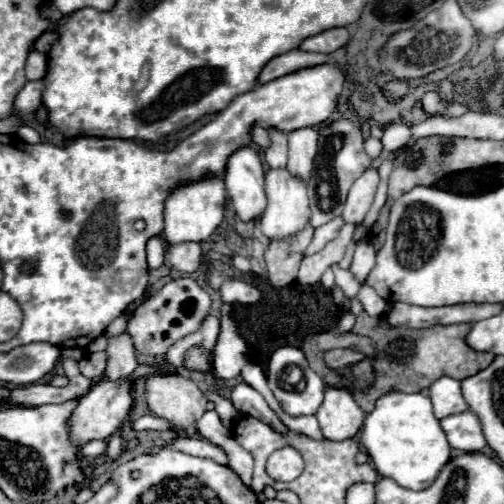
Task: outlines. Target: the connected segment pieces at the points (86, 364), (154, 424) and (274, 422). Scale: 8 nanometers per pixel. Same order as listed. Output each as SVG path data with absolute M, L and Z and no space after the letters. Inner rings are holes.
M88 352L88 354L80 360L80 372L82 372L86 378L90 378L90 380L102 378L104 368L106 368L106 352L94 352L94 354Z
M142 416L134 421L134 430L168 430L168 422L162 420L162 418L158 418L158 416Z
M240 382L232 388L230 392L230 400L234 404L234 408L242 414L254 416L258 420L264 420L266 424L270 424L274 430L278 432L286 432L288 428L278 420L278 416L270 410L270 406L266 404L266 400L262 398L262 394L258 390L254 390L252 386L248 386L246 382Z

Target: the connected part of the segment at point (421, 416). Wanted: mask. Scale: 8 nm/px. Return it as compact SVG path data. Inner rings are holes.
M390 392L382 396L376 402L376 408L364 420L360 442L368 450L380 476L392 478L396 484L402 484L402 488L410 490L428 488L450 460L450 444L446 440L446 432L432 412L430 398L420 392Z

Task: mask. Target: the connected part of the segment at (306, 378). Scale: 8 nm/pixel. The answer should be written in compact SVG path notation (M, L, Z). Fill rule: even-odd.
M282 346L272 354L268 364L268 386L288 416L316 414L322 406L322 396L326 390L322 378L308 366L304 352L294 346Z

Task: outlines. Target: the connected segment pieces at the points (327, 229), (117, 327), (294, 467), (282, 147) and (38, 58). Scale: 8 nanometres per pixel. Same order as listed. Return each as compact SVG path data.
M334 218L334 220L330 220L328 224L316 228L316 232L314 232L314 240L312 240L312 244L308 246L306 254L314 254L314 252L322 250L322 248L326 246L326 242L330 242L330 240L334 240L334 238L338 236L340 228L342 228L342 218Z
M122 314L120 318L116 318L116 320L106 328L106 334L104 334L104 336L106 336L106 338L110 338L110 336L120 336L124 330L126 330L126 316Z
M280 448L266 462L268 476L280 482L296 480L302 474L302 468L304 468L304 460L294 448Z
M268 130L272 146L266 150L266 162L270 168L286 168L288 164L288 144L286 144L286 134L278 130Z
M32 52L26 60L26 78L40 80L46 74L46 54Z

